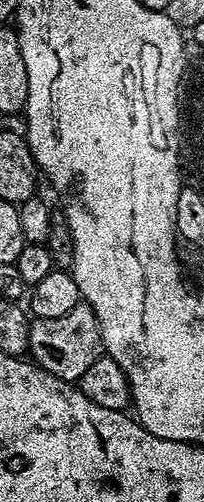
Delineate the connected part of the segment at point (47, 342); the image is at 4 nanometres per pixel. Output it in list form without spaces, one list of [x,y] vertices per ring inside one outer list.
[[[80,303],[61,318],[32,319],[29,323],[27,352],[30,359],[49,374],[68,382],[78,382],[81,374],[97,362],[103,352],[101,330],[97,326],[97,314],[87,304]]]

